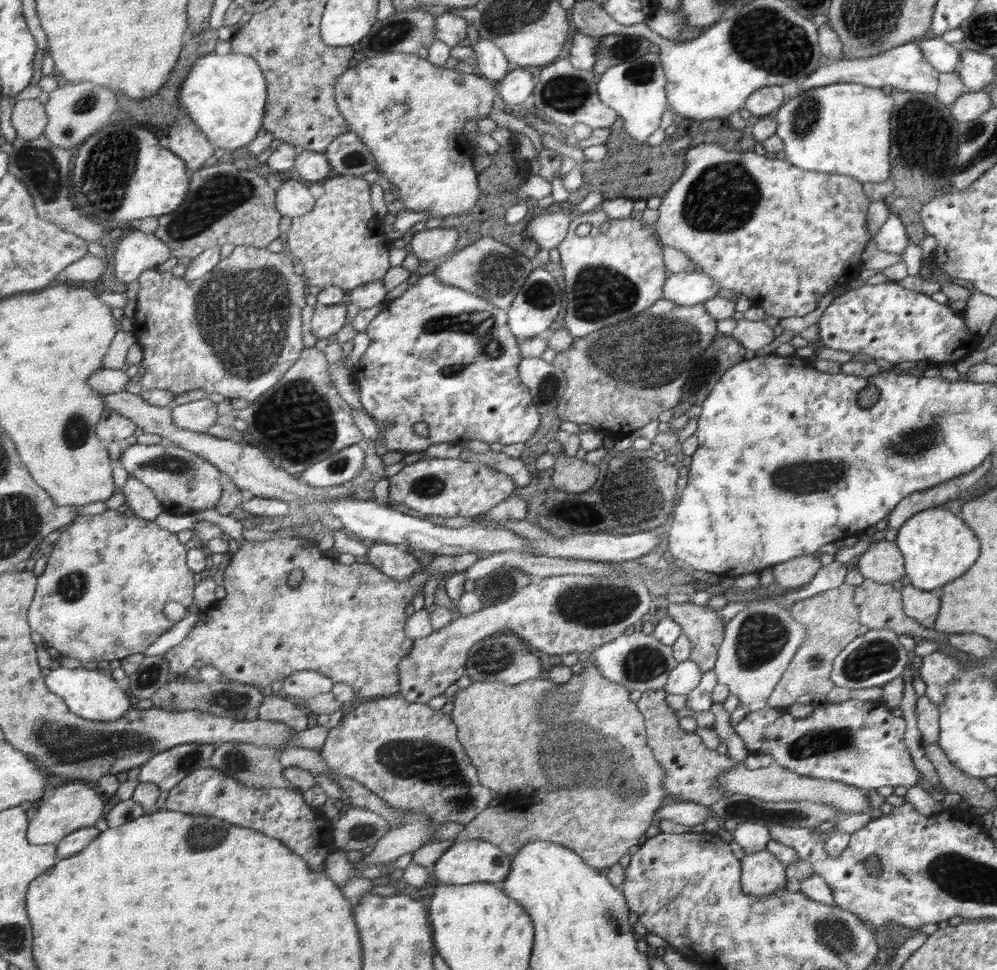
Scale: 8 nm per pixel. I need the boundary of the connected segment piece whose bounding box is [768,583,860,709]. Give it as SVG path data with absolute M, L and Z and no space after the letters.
M842 583L832 589L822 591L810 598L795 602L789 609L790 614L798 622L806 626L809 638L798 649L788 670L778 681L776 691L769 697L768 707L785 709L796 703L802 694L828 694L834 688L832 679L833 662L848 643L856 640L860 620L858 607L854 605L852 586Z

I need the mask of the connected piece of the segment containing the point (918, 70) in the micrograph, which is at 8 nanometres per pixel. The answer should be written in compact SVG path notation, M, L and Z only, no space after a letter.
M908 42L905 45L897 46L896 49L878 54L864 60L839 60L834 62L825 61L813 74L804 80L803 88L818 88L835 83L857 83L866 87L882 89L884 86L891 86L900 91L932 93L938 87L939 75L941 72L932 68L931 64L924 58L918 48L918 43Z

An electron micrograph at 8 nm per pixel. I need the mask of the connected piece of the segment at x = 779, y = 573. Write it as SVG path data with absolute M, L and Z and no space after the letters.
M803 555L775 565L771 568L774 583L781 589L796 590L813 584L813 581L821 568L820 560L813 555Z

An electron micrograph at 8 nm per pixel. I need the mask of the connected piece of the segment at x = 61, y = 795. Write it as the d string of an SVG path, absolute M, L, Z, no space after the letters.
M70 782L57 788L52 798L41 802L38 812L31 820L29 839L34 844L59 844L64 838L82 828L94 827L106 814L106 802L88 782Z

